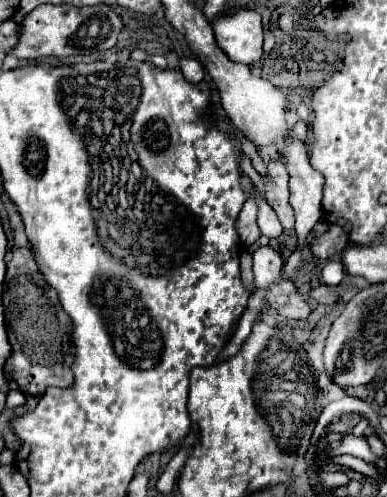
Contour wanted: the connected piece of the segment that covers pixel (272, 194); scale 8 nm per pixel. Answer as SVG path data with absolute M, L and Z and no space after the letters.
M273 147L259 149L259 155L263 157L267 171L271 175L271 183L267 183L267 193L265 193L267 203L277 213L285 233L295 233L295 229L293 229L295 213L289 205L289 175L287 175L287 169L285 169L283 161L279 161L279 155L275 153Z

